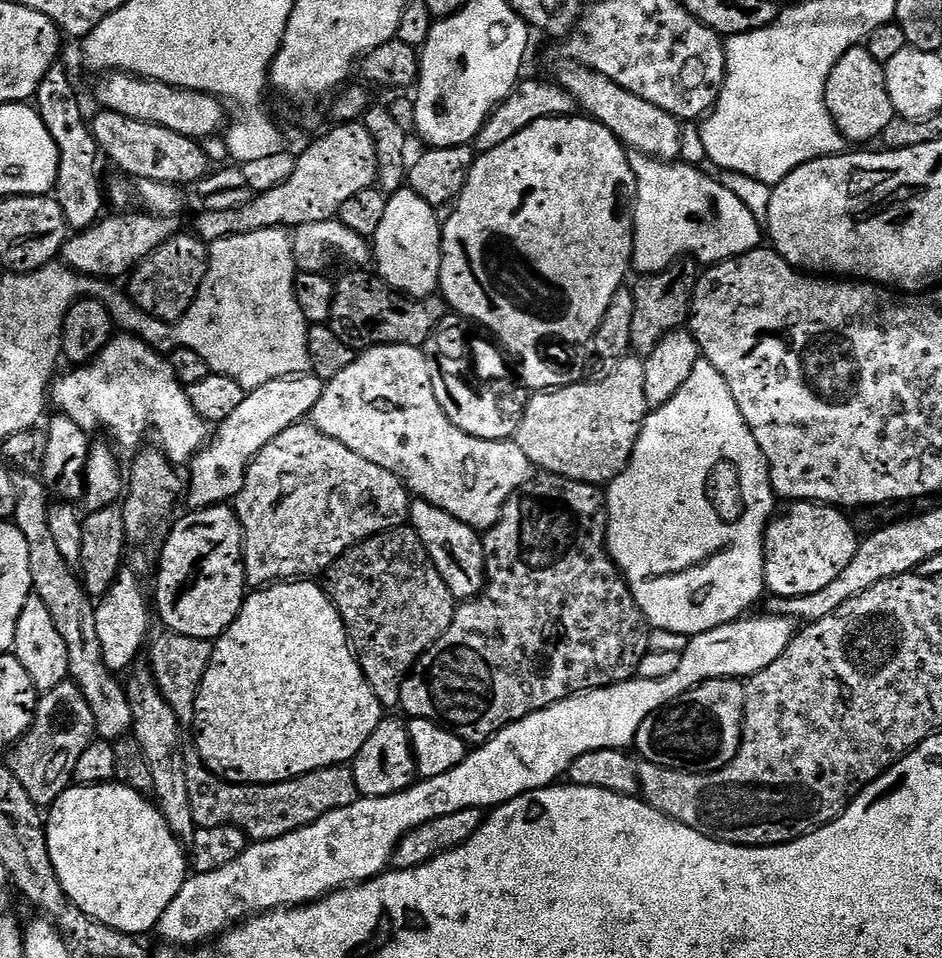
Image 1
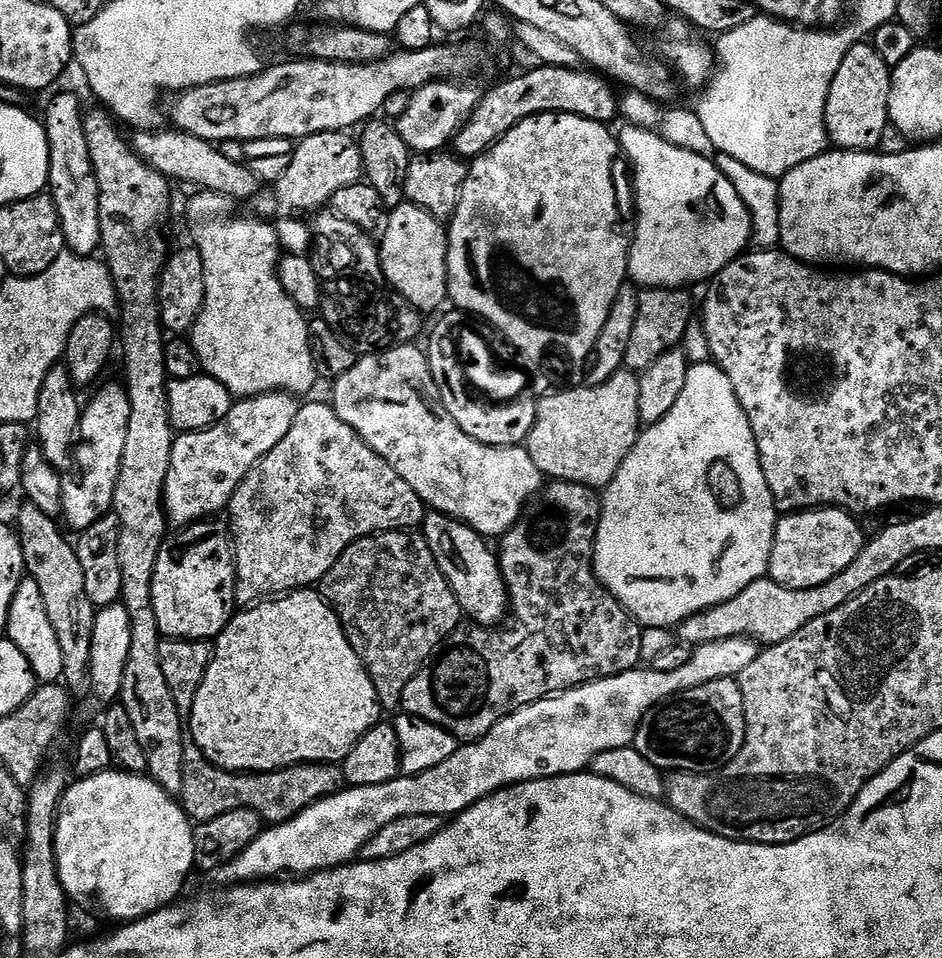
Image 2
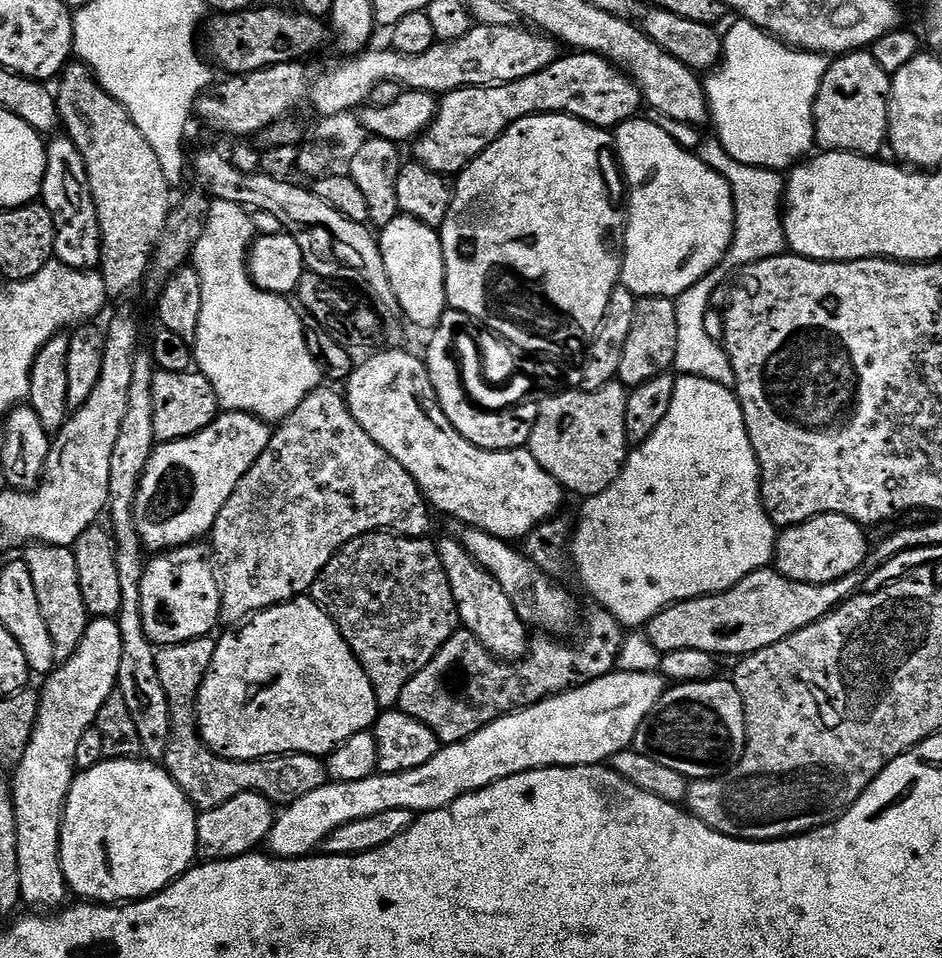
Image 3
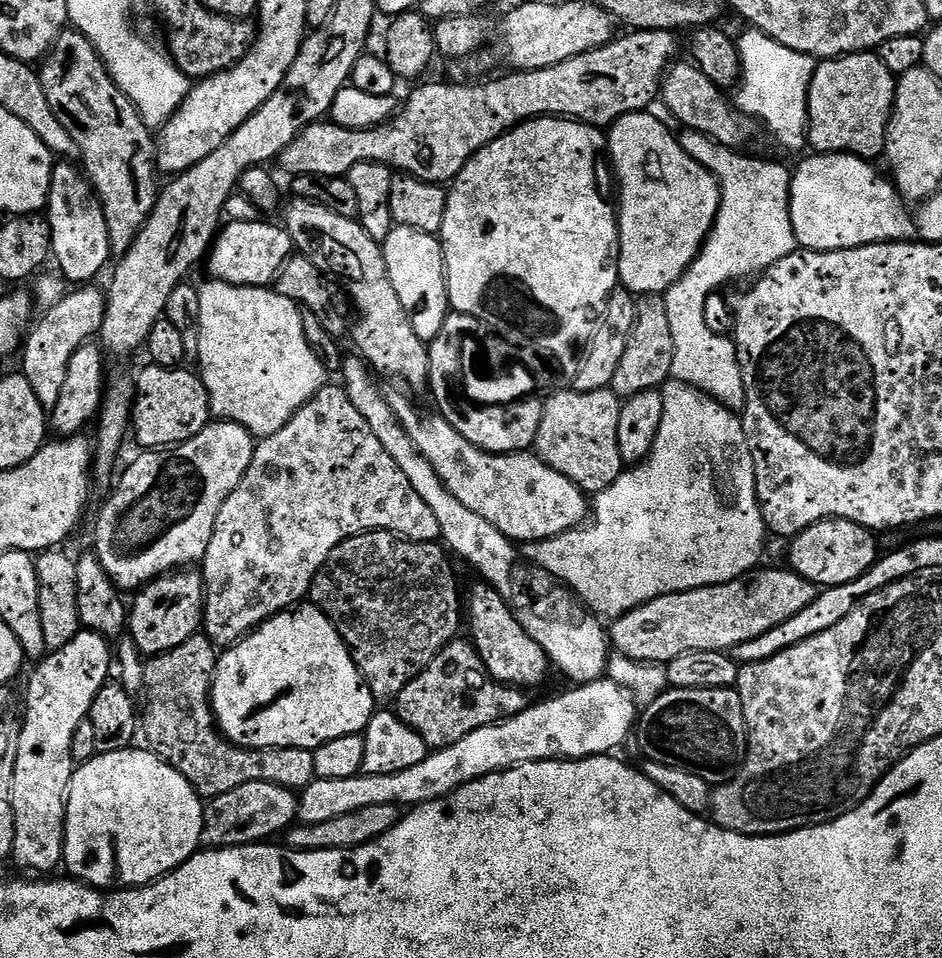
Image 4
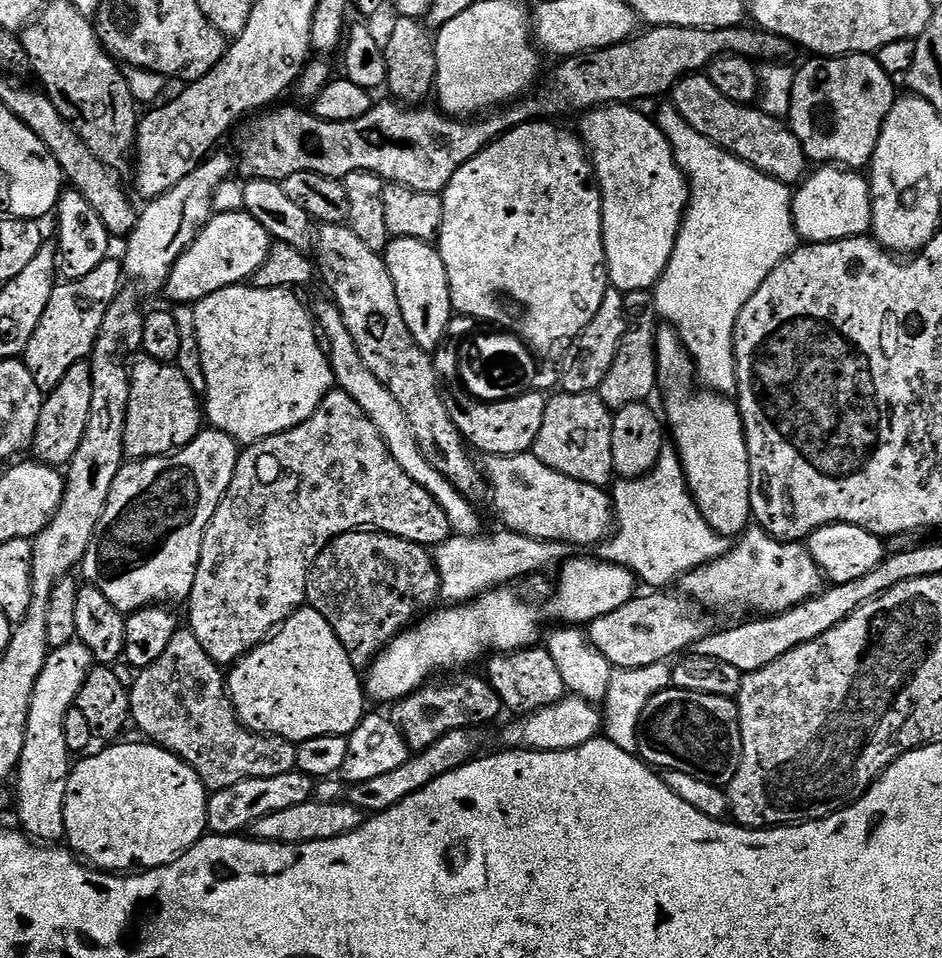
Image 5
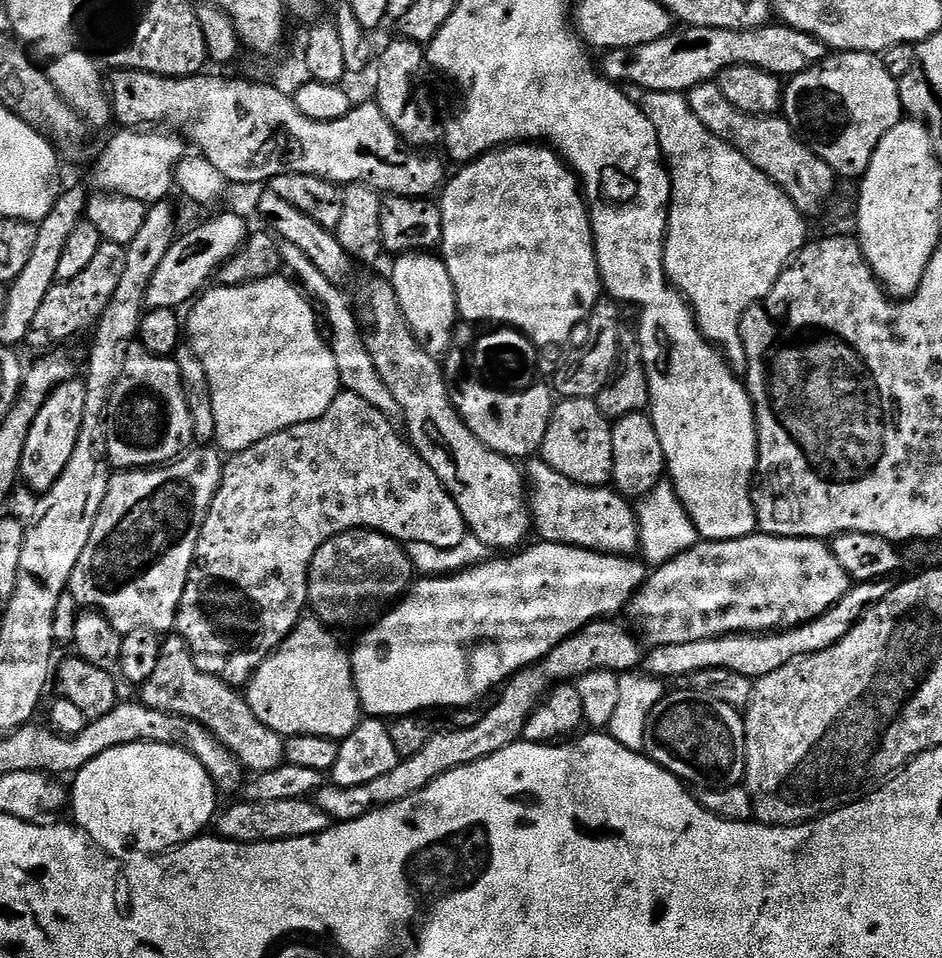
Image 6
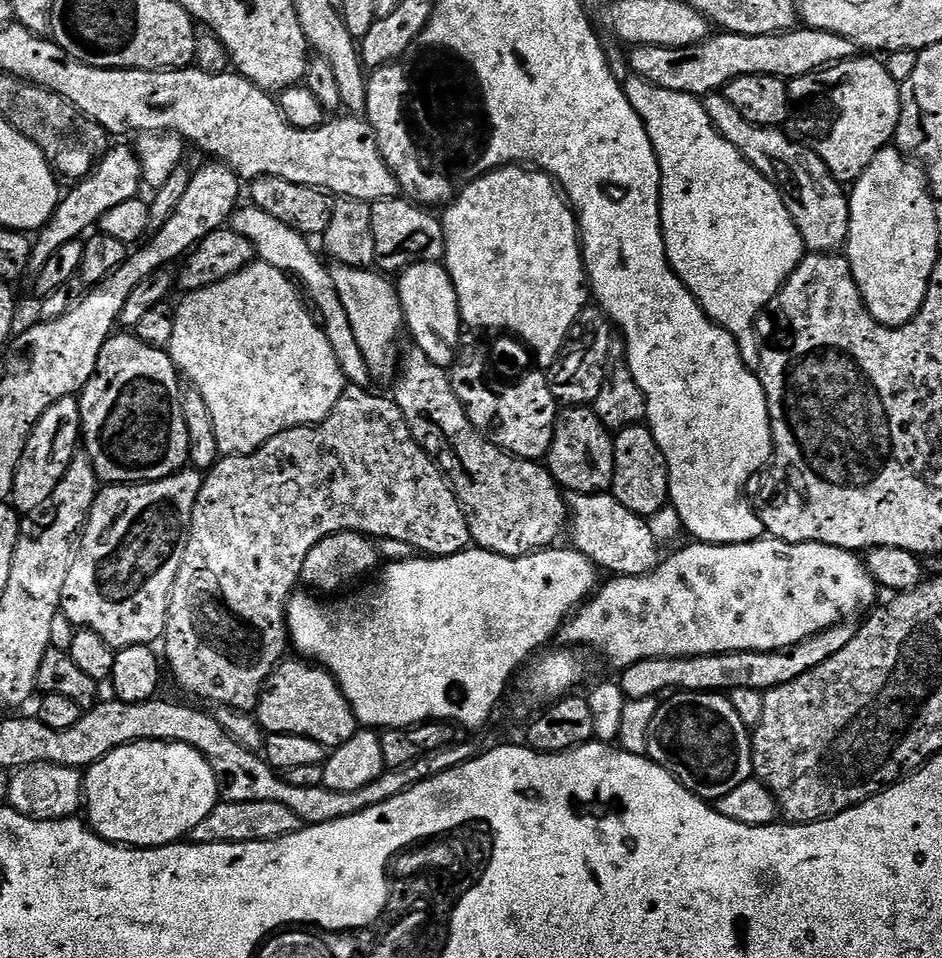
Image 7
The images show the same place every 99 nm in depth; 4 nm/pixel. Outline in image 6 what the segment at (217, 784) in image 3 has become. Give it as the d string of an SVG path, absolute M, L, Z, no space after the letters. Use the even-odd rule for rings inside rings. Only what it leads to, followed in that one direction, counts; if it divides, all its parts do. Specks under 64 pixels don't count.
M168 634L161 639L158 667L139 692L139 699L150 710L188 718L213 732L249 773L269 772L285 763L285 737L270 730L270 726L262 726L262 722L254 718L247 699L241 693L239 696L233 685L198 670L191 650L178 635Z

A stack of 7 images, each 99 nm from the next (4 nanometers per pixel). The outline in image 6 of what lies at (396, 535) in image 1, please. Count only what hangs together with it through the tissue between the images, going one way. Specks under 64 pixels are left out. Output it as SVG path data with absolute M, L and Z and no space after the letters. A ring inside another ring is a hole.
M352 528L318 546L318 554L314 554L308 571L308 608L311 615L329 629L363 629L371 625L389 605L399 601L413 584L414 569L408 549L401 541L381 532L373 532L370 528Z

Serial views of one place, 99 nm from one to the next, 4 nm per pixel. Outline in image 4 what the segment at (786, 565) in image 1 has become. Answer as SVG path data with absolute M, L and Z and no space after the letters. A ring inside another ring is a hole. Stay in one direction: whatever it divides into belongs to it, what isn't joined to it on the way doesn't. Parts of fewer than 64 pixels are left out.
M820 520L805 532L791 537L792 549L788 552L791 571L821 589L842 586L854 582L866 574L878 559L876 540L869 529L849 520Z

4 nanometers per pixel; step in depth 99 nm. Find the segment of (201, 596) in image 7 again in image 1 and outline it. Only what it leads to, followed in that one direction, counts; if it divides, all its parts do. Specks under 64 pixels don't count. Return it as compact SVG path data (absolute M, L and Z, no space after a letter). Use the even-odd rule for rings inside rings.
M301 422L282 430L274 442L270 442L262 451L253 458L244 479L244 485L234 501L236 517L240 519L240 525L244 531L244 578L253 589L259 590L267 585L277 582L287 582L297 578L316 578L316 575L327 573L329 566L355 544L368 537L376 535L377 532L388 532L391 528L401 527L408 520L408 509L410 507L410 493L404 483L390 470L382 470L382 466L374 466L374 462L366 462L362 454L354 454L350 446L342 446L334 438L318 431L311 422Z

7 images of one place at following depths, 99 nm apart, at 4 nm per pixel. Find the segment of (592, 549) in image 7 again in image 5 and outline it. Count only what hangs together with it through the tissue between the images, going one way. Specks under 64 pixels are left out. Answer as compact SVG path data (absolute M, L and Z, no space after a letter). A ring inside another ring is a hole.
M531 451L497 456L487 462L486 480L490 485L490 500L492 496L496 516L507 531L569 546L599 546L612 535L612 497L604 488L566 478L566 474L558 474L558 470L550 470L550 466L532 455Z

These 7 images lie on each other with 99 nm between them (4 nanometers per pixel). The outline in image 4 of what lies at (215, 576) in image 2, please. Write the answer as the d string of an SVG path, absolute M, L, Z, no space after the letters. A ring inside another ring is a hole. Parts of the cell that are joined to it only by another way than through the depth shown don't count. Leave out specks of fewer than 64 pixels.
M177 570L145 584L135 593L136 601L131 601L127 635L148 658L174 650L174 646L182 646L186 638L201 631L205 595L203 575L196 570Z

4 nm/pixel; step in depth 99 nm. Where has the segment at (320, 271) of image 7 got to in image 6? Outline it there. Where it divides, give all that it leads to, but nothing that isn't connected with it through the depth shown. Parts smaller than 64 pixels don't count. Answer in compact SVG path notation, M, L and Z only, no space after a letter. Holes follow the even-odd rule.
M281 243L280 259L283 267L287 269L287 271L289 268L289 270L293 272L291 275L303 285L307 295L319 305L322 312L322 307L324 307L324 312L328 315L328 324L332 327L330 347L334 358L338 362L338 374L340 375L341 385L343 385L347 391L366 398L366 402L370 402L370 406L382 410L382 414L386 414L390 418L399 417L400 407L398 406L398 402L394 402L394 394L390 394L390 390L386 390L386 382L382 382L378 370L374 370L374 362L370 358L368 347L364 341L364 334L360 327L357 309L354 307L353 301L349 299L349 297L349 301L344 297L345 289L332 284L330 278L325 278L322 273L319 272L318 266L314 266L314 262L310 262L310 258L306 258L306 254L302 254L302 250L298 250L298 246Z

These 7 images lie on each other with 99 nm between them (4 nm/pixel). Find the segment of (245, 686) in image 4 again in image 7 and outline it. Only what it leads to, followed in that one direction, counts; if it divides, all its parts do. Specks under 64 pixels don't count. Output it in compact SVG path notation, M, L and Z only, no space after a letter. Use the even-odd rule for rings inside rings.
M285 658L280 661L277 668L270 674L270 678L264 683L264 689L260 691L260 701L256 703L254 713L260 722L260 727L268 734L298 734L302 738L314 738L325 750L331 750L342 746L342 742L350 742L358 731L358 721L350 702L342 694L340 684L331 672L321 668L315 662L309 662L304 658Z

